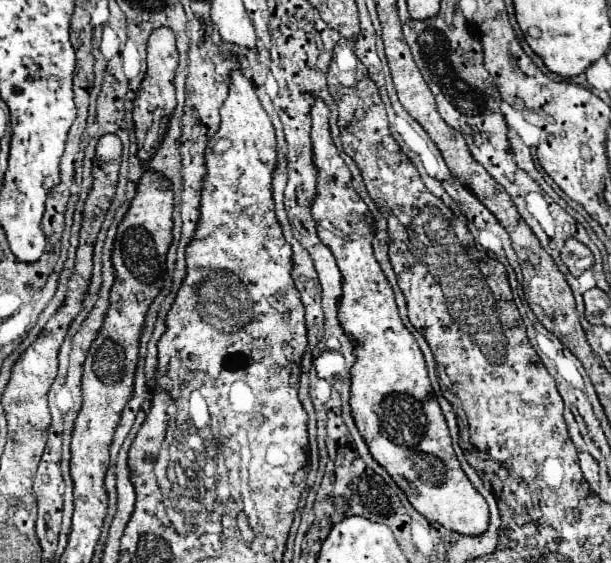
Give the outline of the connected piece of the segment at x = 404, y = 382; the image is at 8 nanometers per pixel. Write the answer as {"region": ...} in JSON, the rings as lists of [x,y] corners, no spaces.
{"region":[[[315,100],[311,120],[313,164],[317,168],[317,194],[311,214],[317,222],[319,240],[327,244],[339,264],[343,294],[337,304],[337,318],[355,344],[351,416],[357,420],[371,456],[389,472],[419,514],[463,536],[479,536],[489,526],[487,502],[473,488],[451,448],[451,436],[427,378],[423,354],[413,334],[403,326],[391,284],[373,256],[373,216],[351,188],[351,172],[331,140],[329,110],[323,100]]]}

